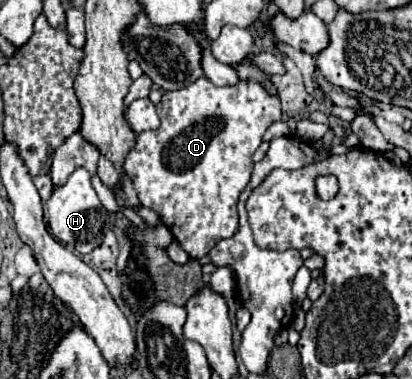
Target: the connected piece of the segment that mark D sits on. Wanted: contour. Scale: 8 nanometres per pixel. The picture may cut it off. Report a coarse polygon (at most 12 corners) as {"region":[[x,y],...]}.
{"region":[[201,76],[123,166],[189,258],[237,232],[281,100]]}

